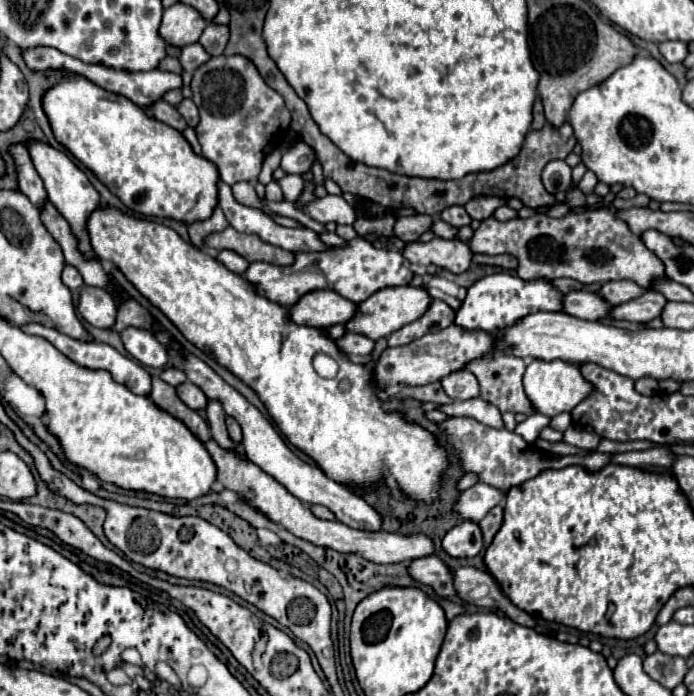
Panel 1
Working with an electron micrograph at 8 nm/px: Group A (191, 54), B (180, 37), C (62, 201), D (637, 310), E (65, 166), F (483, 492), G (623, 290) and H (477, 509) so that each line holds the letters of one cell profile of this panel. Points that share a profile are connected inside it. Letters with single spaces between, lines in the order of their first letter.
A
B
C E
D
F H
G

